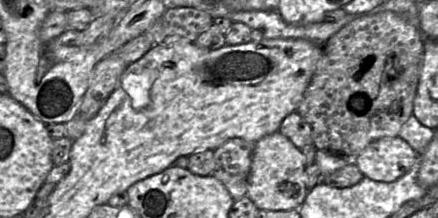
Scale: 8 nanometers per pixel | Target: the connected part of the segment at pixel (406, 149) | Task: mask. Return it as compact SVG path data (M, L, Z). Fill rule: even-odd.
M400 136L384 137L370 143L354 160L364 177L394 182L417 162L418 153Z

